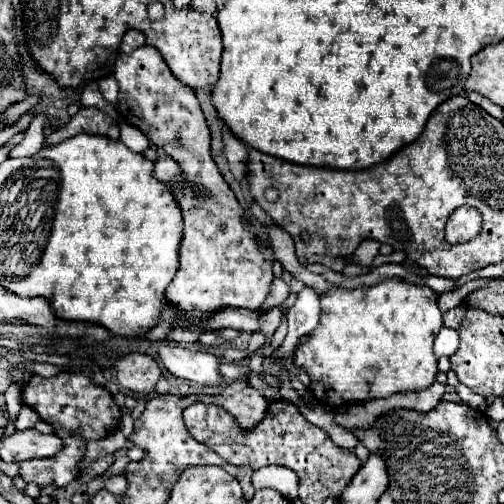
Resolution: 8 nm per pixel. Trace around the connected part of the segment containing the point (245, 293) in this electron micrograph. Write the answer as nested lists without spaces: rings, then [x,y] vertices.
[[[144,45],[134,49],[132,53],[120,53],[116,67],[114,67],[114,77],[120,85],[118,93],[118,111],[124,117],[126,123],[138,127],[154,147],[162,147],[168,157],[172,157],[180,173],[186,179],[186,185],[180,187],[176,183],[170,183],[172,195],[182,211],[182,243],[180,243],[180,267],[176,277],[172,279],[170,287],[166,289],[166,303],[176,309],[180,319],[172,325],[168,339],[176,343],[196,343],[198,335],[206,331],[204,321],[214,315],[216,311],[222,311],[226,307],[232,309],[258,309],[270,289],[270,283],[274,279],[272,275],[272,263],[274,263],[274,253],[268,243],[260,241],[256,235],[254,227],[244,225],[244,209],[236,201],[232,189],[224,181],[222,173],[218,171],[212,155],[210,155],[210,131],[204,119],[204,113],[198,105],[198,99],[190,87],[184,87],[180,83],[168,63],[164,63],[164,57],[156,47]]]

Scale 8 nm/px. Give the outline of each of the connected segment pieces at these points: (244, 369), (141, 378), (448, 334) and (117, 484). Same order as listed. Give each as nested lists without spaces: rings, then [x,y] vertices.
[[[222,361],[220,375],[224,375],[224,379],[232,383],[236,379],[246,379],[250,375],[250,367],[248,367],[248,363],[228,363],[228,361]]]
[[[128,353],[116,365],[120,387],[138,393],[150,395],[156,391],[156,383],[162,375],[158,363],[150,355],[142,353]]]
[[[442,327],[436,341],[434,341],[434,355],[436,357],[442,357],[442,355],[450,357],[458,349],[458,343],[460,343],[458,341],[458,331]]]
[[[123,475],[111,477],[105,482],[104,489],[114,495],[121,495],[127,489],[127,481]]]

